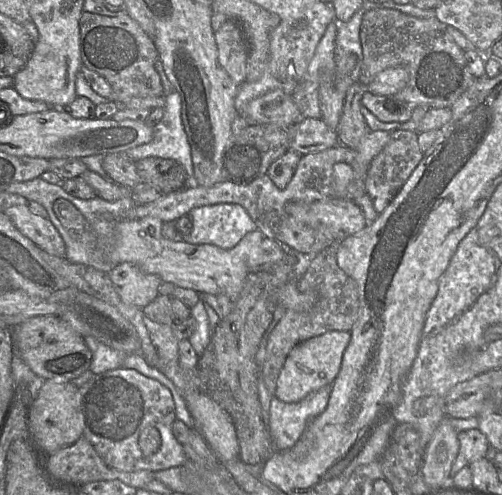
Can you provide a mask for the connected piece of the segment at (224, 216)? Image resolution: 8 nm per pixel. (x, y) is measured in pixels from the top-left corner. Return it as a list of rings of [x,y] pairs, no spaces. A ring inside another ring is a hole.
[[[239,204],[200,206],[187,215],[193,223],[193,229],[188,236],[181,236],[181,239],[195,245],[211,244],[229,250],[247,233],[258,229],[247,211]]]

